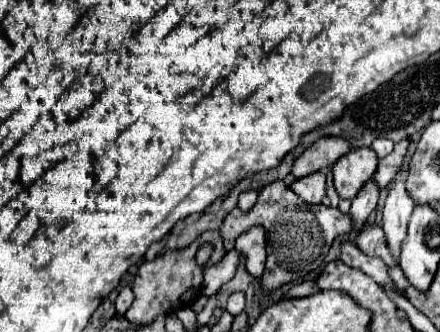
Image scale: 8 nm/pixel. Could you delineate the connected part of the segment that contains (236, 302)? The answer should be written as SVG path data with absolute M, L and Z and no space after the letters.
M233 293L227 299L227 307L225 307L231 315L239 315L245 309L245 295L243 293Z

